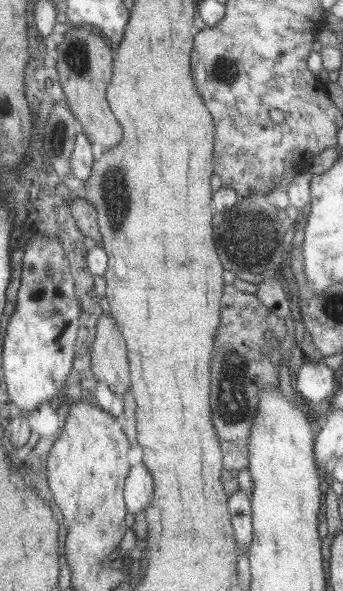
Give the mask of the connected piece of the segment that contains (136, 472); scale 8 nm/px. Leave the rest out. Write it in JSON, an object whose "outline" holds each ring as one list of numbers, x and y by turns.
{"outline":[[141,463,130,467,129,478,124,484,124,499,127,509,133,514,142,512,153,497,153,478]]}

